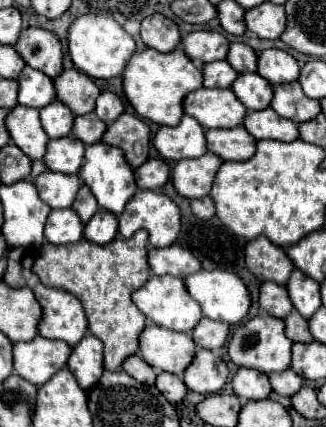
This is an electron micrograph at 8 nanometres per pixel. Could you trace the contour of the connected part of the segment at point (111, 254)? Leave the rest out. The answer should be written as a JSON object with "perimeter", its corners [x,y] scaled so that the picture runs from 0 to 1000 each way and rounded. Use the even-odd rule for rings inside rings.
{"perimeter":[[[420,541],[402,560],[353,555],[328,574],[279,564],[236,564],[236,574],[163,574],[132,569],[101,611],[101,639],[144,672],[187,672],[224,686],[261,733],[273,775],[316,799],[316,855],[334,869],[359,869],[383,836],[420,827],[426,780],[445,766],[445,738],[408,714],[402,686],[457,653],[451,621],[451,546]]]}

